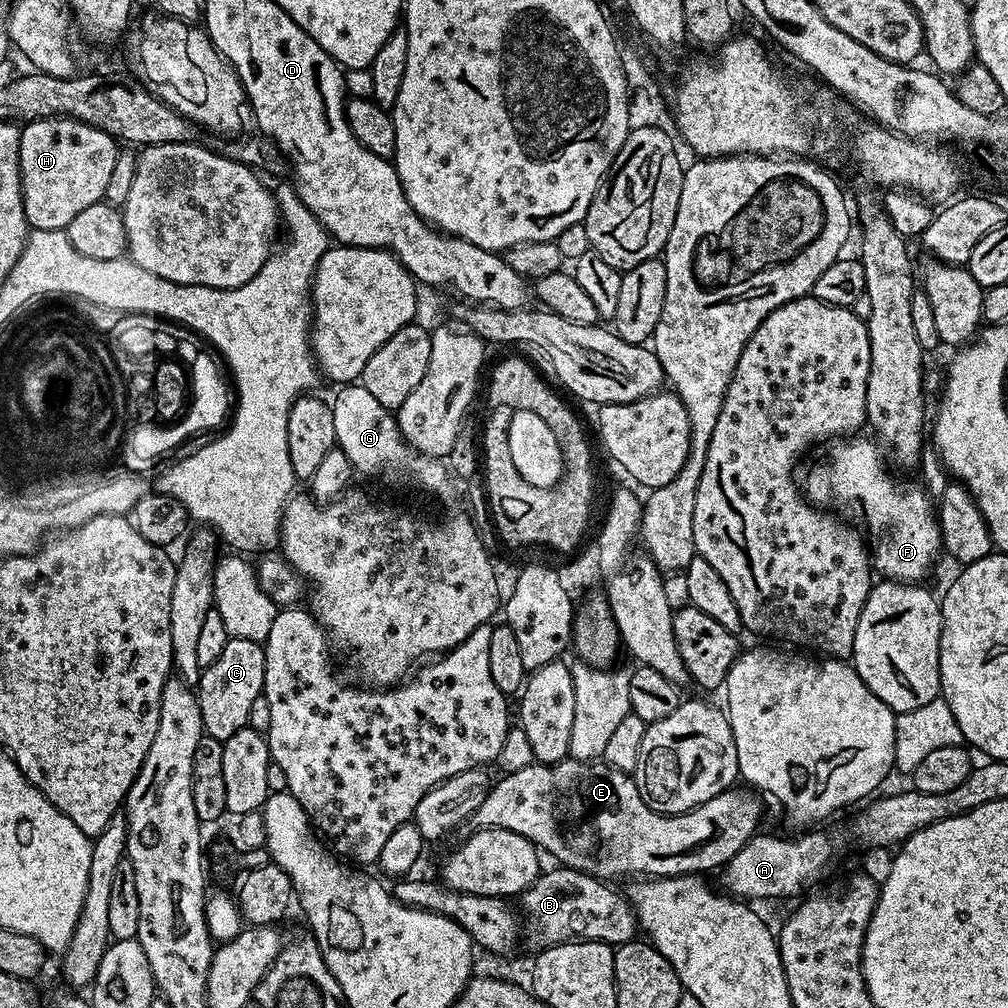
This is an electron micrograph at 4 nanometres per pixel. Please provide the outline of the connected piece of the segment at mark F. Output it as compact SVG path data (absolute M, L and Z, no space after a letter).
M864 434L825 440L815 449L816 457L804 472L802 495L809 504L831 510L845 521L864 520L870 563L883 579L923 581L936 555L942 552L933 501L919 483L896 481L884 465L886 456L880 445L875 439L860 435Z

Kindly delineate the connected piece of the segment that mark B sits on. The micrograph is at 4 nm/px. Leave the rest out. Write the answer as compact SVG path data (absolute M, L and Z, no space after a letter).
M552 866L549 872L541 871L536 881L518 897L523 939L528 939L536 954L569 940L601 940L603 944L619 946L637 939L636 911L623 891L615 892L612 888L615 887L611 883L573 868Z

